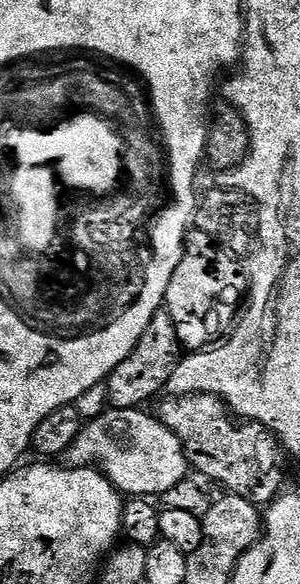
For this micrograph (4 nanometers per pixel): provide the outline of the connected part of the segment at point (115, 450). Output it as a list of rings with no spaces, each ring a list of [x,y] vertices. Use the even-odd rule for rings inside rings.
[[[107,408],[106,412],[101,413],[97,419],[83,424],[80,435],[76,435],[76,443],[68,447],[64,455],[65,460],[70,460],[67,462],[74,467],[90,466],[101,469],[114,488],[123,495],[129,495],[134,499],[161,498],[170,488],[176,487],[176,483],[180,483],[180,479],[184,479],[186,473],[191,472],[190,461],[177,435],[168,431],[168,427],[162,424],[153,412],[142,412],[146,411],[141,408]]]

